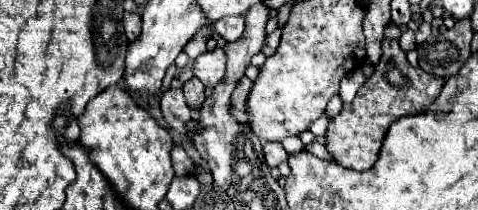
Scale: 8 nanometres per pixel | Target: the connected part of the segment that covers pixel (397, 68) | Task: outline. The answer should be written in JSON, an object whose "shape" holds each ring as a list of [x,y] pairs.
{"shape":[[[384,37],[382,57],[380,63],[374,67],[374,73],[368,77],[364,87],[360,87],[354,101],[344,103],[342,111],[328,123],[328,131],[326,131],[328,153],[342,167],[354,171],[370,169],[378,159],[384,133],[388,131],[390,123],[404,115],[426,111],[438,99],[442,85],[444,85],[442,77],[434,77],[418,67],[412,67],[406,61],[406,53],[400,49],[398,39]]]}

